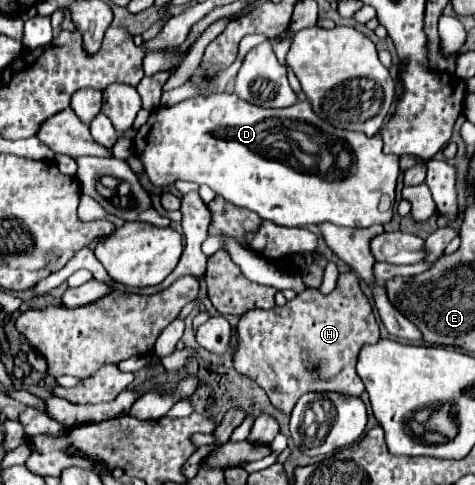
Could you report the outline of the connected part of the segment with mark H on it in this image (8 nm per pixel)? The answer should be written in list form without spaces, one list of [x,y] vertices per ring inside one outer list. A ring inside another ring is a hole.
[[[354,272],[338,276],[336,288],[330,294],[322,294],[318,288],[306,288],[294,300],[270,310],[250,310],[238,322],[238,350],[234,352],[234,368],[240,374],[256,380],[268,394],[274,408],[282,414],[290,414],[292,406],[306,392],[338,392],[360,396],[364,392],[362,380],[356,374],[356,358],[364,344],[378,342],[378,324],[372,314],[372,306],[364,296]]]

